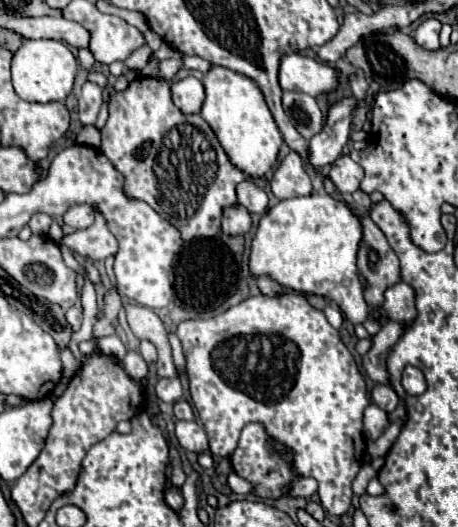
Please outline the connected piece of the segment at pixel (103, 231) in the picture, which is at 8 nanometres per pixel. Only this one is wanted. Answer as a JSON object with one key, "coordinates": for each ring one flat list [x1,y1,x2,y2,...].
{"coordinates":[[96,210,94,214,95,224,91,228,77,230,77,232,65,236,63,242,69,250,77,252,79,256,91,258,91,260,99,260,99,256,115,256,115,252,119,250,117,240,109,232,104,217]]}

